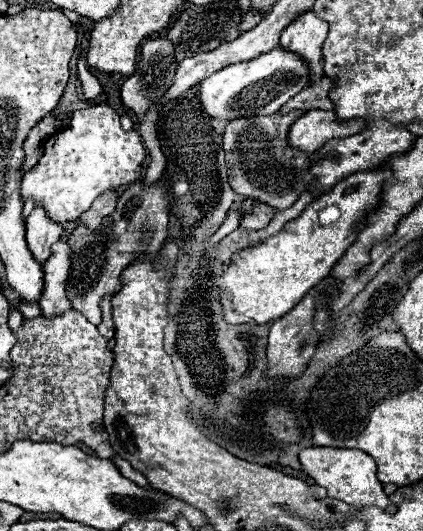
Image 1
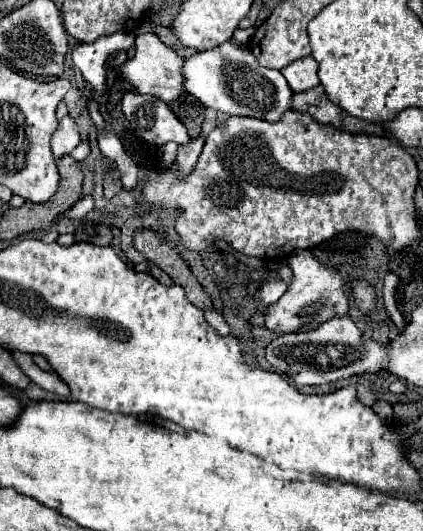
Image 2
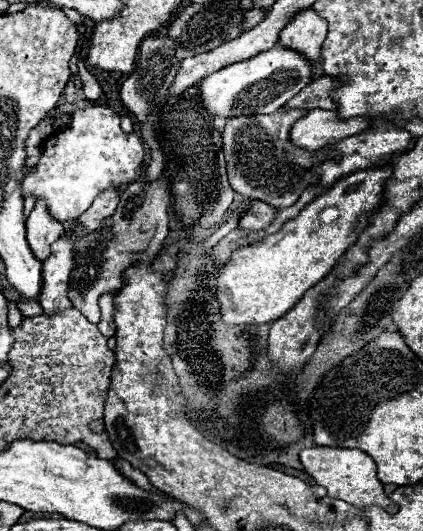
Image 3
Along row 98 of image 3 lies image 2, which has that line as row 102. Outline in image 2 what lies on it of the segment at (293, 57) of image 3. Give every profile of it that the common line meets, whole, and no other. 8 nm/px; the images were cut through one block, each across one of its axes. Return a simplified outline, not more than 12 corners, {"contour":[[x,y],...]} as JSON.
{"contour":[[234,42],[184,58],[188,94],[274,122],[292,90]]}

